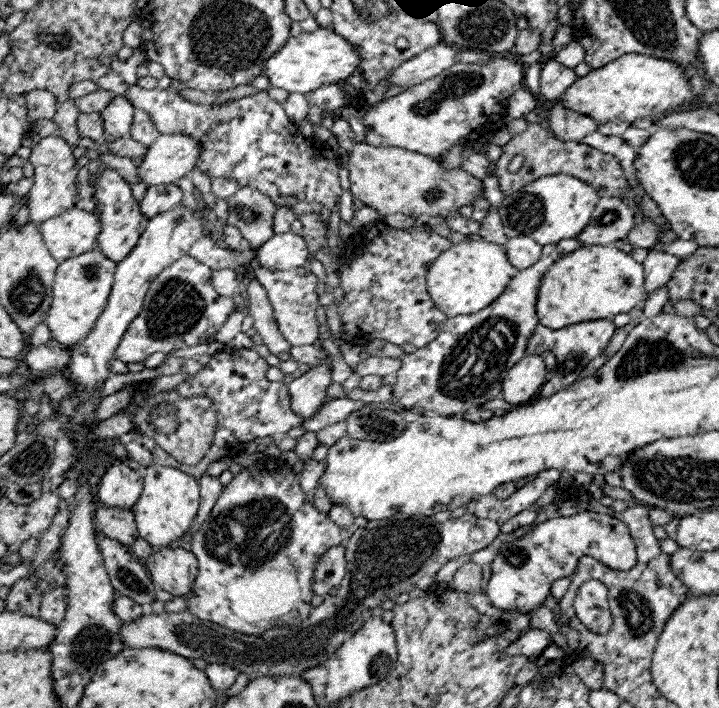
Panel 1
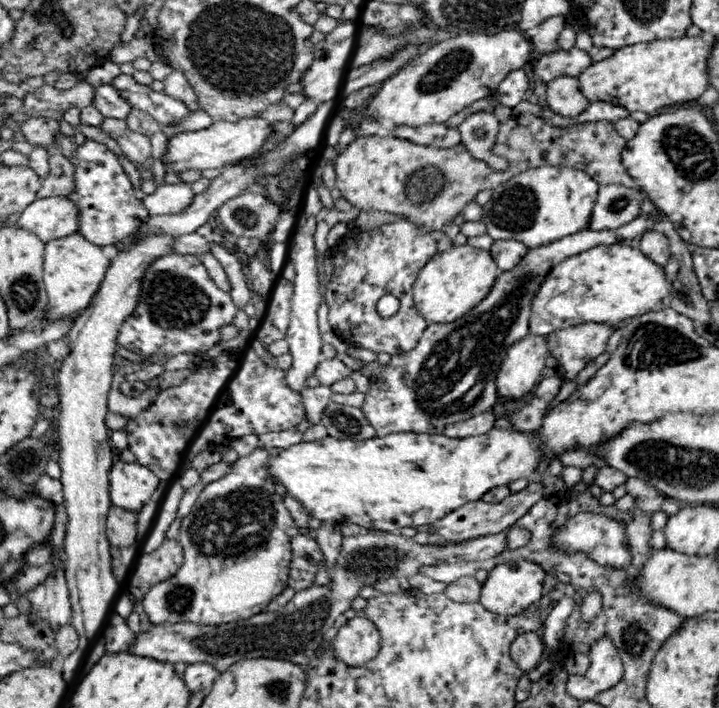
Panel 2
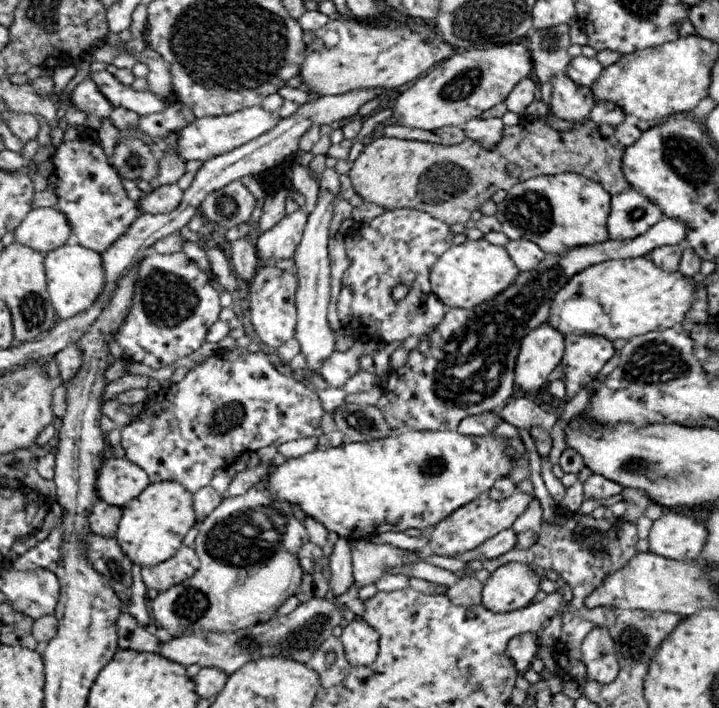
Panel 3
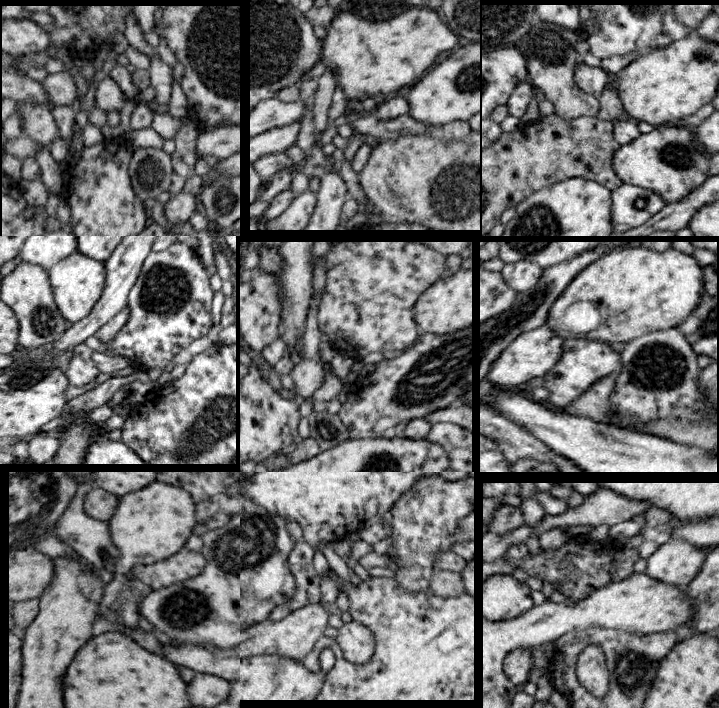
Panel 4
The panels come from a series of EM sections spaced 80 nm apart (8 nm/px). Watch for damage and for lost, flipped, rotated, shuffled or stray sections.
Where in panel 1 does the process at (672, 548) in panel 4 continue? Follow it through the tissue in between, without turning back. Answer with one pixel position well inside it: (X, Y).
(709, 531)

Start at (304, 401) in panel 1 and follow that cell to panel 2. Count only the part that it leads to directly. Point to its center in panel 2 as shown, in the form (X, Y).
(304, 337)

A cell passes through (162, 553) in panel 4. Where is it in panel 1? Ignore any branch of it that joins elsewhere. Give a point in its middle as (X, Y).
(172, 499)

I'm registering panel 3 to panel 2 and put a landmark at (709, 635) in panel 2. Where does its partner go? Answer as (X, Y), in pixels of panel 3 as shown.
(704, 631)

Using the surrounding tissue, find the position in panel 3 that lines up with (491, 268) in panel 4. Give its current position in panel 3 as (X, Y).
(494, 242)

